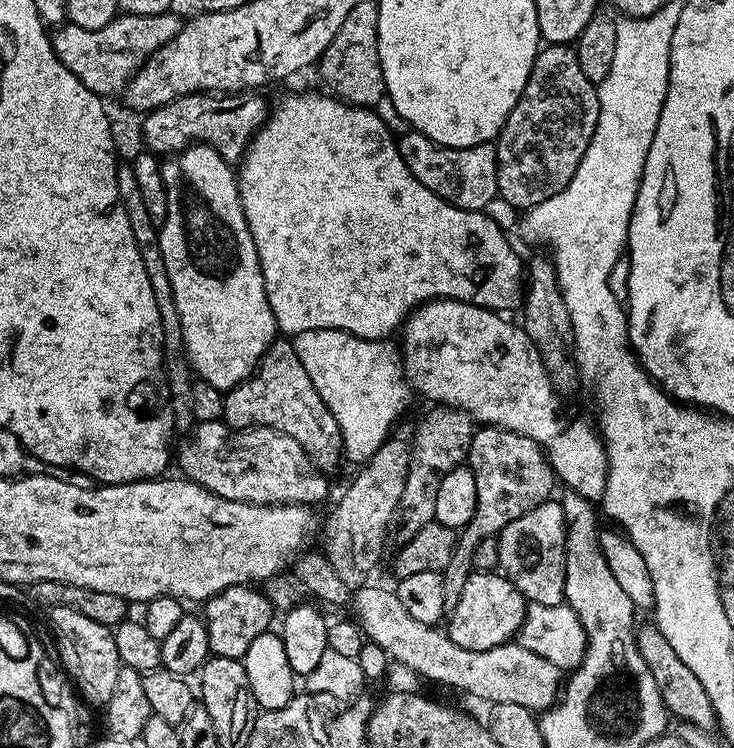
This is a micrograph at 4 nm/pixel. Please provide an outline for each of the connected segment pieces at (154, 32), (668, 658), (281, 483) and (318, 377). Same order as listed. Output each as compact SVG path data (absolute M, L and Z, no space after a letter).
M169 10L158 14L117 14L110 23L102 26L102 30L82 30L82 26L66 22L51 33L52 49L58 58L58 62L62 62L62 66L66 66L66 70L70 70L70 74L74 74L74 78L78 78L78 82L85 84L95 96L101 98L119 97L128 84L128 79L158 49L166 46L166 42L170 42L170 38L174 38L180 32L182 20L181 17L176 17L174 13L175 11Z
M641 623L637 627L636 645L638 654L642 654L646 667L650 669L650 674L658 685L658 694L662 694L662 702L668 707L669 717L675 718L681 724L693 724L706 732L712 732L717 723L710 696L706 694L702 682L698 682L694 670L690 670L690 666L686 666L686 662L682 662L682 658L674 654L674 646L666 642L666 638L656 628L655 623Z
M200 422L195 425L184 445L179 445L178 460L185 477L201 484L206 490L227 500L242 500L245 504L302 504L317 506L328 496L325 473L313 464L306 450L290 434L282 434L273 428L229 428L223 422Z
M342 330L298 332L291 343L301 359L302 366L306 366L306 372L310 374L314 388L322 394L340 426L340 432L344 435L344 453L347 459L352 459L356 466L367 464L368 459L393 435L392 427L408 404L410 381L404 375L401 349L397 345L395 348L388 340L367 340Z

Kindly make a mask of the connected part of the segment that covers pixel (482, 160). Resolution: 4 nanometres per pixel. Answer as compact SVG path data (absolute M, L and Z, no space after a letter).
M409 130L399 137L402 162L438 198L467 212L484 212L487 204L498 196L498 158L495 143L479 144L473 148L451 148L435 144L422 133Z

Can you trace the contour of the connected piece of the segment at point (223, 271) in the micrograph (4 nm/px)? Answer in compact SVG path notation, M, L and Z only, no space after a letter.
M194 144L167 157L161 163L160 173L162 182L166 186L166 218L158 228L160 245L162 246L162 258L166 262L166 271L170 274L170 286L174 286L174 302L178 306L178 318L182 318L182 334L186 338L188 361L192 365L195 375L210 386L221 390L236 388L244 380L251 379L253 373L260 368L261 360L267 355L273 341L278 336L276 319L270 310L270 302L266 298L266 286L262 278L258 250L254 246L254 238L250 234L250 226L246 222L246 214L242 210L237 173L234 171L233 165L223 160L209 144Z

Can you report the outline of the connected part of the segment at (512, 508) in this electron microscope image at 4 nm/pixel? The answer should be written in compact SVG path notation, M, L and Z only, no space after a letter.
M491 426L477 427L472 434L466 464L476 479L476 509L468 525L459 533L450 566L443 570L444 589L449 602L462 598L466 578L470 578L474 570L472 559L474 550L478 550L478 542L491 536L499 537L502 529L514 522L514 518L522 518L522 514L534 510L534 506L553 495L554 473L545 449L517 432Z

